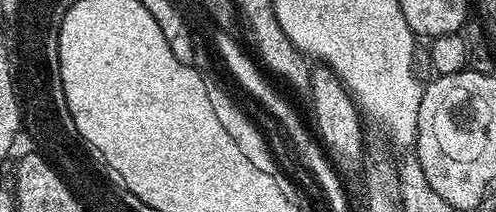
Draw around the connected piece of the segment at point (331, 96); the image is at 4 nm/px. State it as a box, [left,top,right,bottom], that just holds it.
[308,66,368,181]

